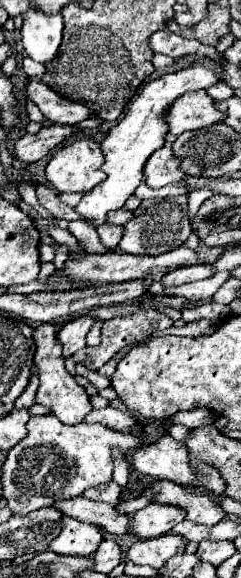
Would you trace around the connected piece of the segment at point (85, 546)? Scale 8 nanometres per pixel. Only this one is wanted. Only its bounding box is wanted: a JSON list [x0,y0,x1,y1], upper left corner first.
[50,517,102,555]

